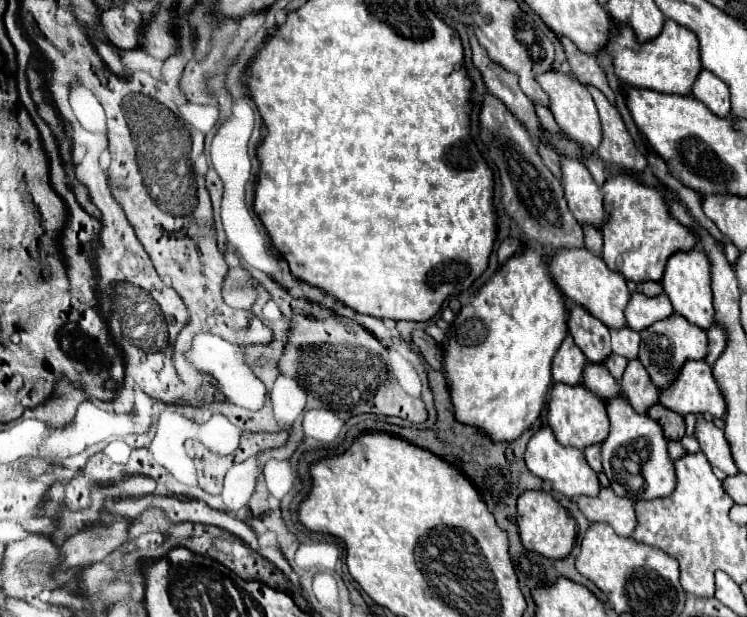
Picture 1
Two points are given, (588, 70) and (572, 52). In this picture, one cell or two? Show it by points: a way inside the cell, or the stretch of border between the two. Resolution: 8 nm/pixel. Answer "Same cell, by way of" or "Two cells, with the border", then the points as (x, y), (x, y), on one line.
Same cell, by way of (583, 58)

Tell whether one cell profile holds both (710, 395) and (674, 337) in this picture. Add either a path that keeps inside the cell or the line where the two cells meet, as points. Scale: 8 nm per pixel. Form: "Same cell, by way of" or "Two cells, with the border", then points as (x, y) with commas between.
Two cells, with the border (657, 388), (668, 387), (672, 380), (677, 378), (680, 368), (683, 368), (686, 360), (705, 361)

